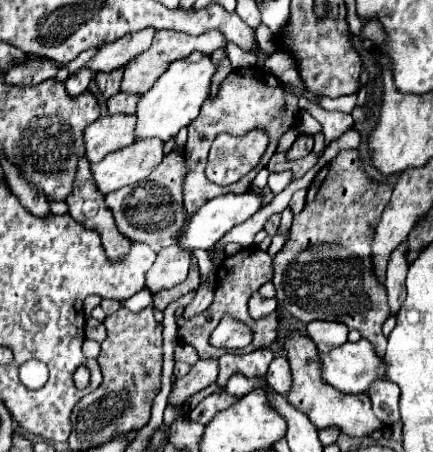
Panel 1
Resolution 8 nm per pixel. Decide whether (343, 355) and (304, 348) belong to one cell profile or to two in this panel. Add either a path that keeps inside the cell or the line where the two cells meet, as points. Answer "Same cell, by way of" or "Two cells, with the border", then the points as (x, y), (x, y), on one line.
Two cells, with the border (319, 351), (317, 359), (321, 362), (321, 377), (326, 384), (332, 385), (336, 390), (348, 393), (349, 395), (367, 392)

